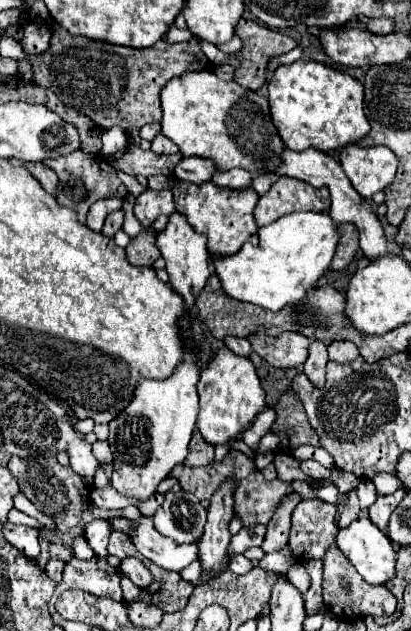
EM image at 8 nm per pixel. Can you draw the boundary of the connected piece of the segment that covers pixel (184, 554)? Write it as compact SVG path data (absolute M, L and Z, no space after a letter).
M141 517L137 523L137 529L133 531L131 539L137 547L137 551L157 563L159 567L167 571L183 571L193 561L199 561L199 549L195 543L189 545L177 545L173 539L163 537L155 527L151 517Z

